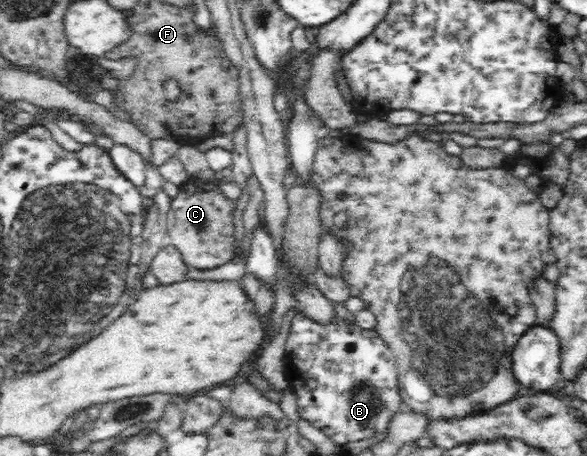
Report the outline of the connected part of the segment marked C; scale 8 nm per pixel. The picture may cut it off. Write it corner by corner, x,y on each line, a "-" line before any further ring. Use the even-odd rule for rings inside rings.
192,176
177,185
178,193
171,199
166,213
170,242
182,254
183,260
190,268
208,269
226,263
234,256
234,222
230,211
236,201
227,199
212,183
192,181

